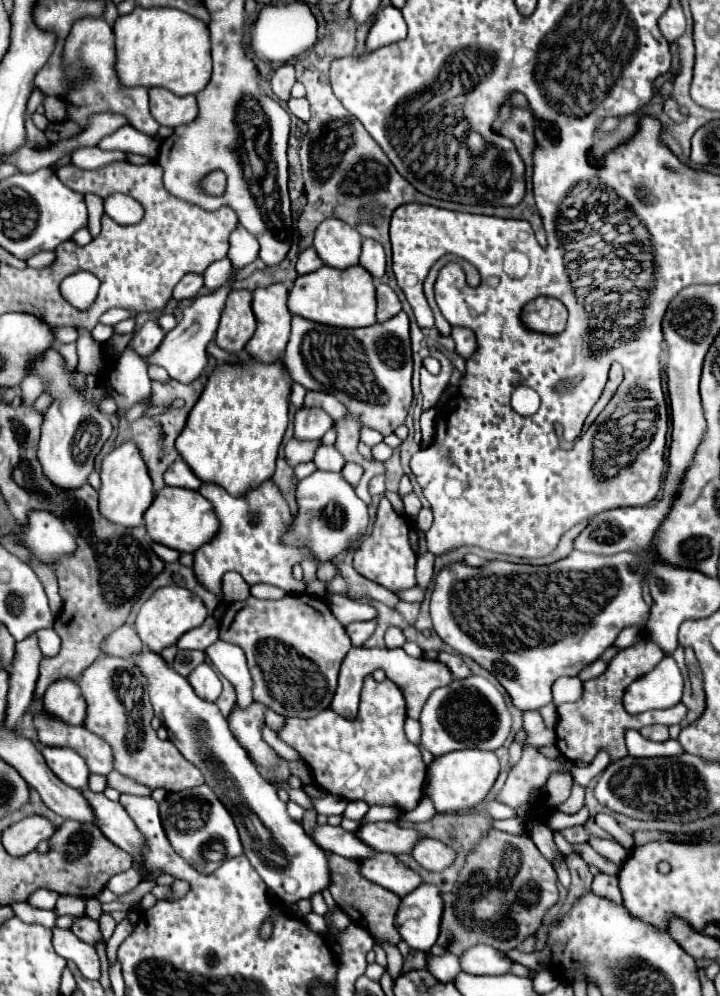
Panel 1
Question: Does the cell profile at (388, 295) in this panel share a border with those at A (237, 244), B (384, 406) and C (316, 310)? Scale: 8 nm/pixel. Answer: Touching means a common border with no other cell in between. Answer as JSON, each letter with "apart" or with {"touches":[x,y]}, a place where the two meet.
{"A":"apart","B":{"touches":[389,318]},"C":{"touches":[375,295]}}

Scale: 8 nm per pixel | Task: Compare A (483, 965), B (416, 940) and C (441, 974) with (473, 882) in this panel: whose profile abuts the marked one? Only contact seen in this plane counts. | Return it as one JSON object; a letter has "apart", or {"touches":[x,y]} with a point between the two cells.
{"A":{"touches":[485,944]},"B":{"touches":[440,918]},"C":{"touches":[453,953]}}

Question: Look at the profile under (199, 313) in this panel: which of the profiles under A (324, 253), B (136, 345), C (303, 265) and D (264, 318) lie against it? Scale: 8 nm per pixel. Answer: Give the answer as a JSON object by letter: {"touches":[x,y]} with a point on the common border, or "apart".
{"A":"apart","B":{"touches":[157,347]},"C":"apart","D":"apart"}

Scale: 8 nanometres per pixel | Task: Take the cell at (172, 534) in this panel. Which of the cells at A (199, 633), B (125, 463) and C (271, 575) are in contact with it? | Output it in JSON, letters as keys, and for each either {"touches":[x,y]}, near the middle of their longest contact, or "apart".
{"A":"apart","B":{"touches":[147,507]},"C":{"touches":[215,516]}}

